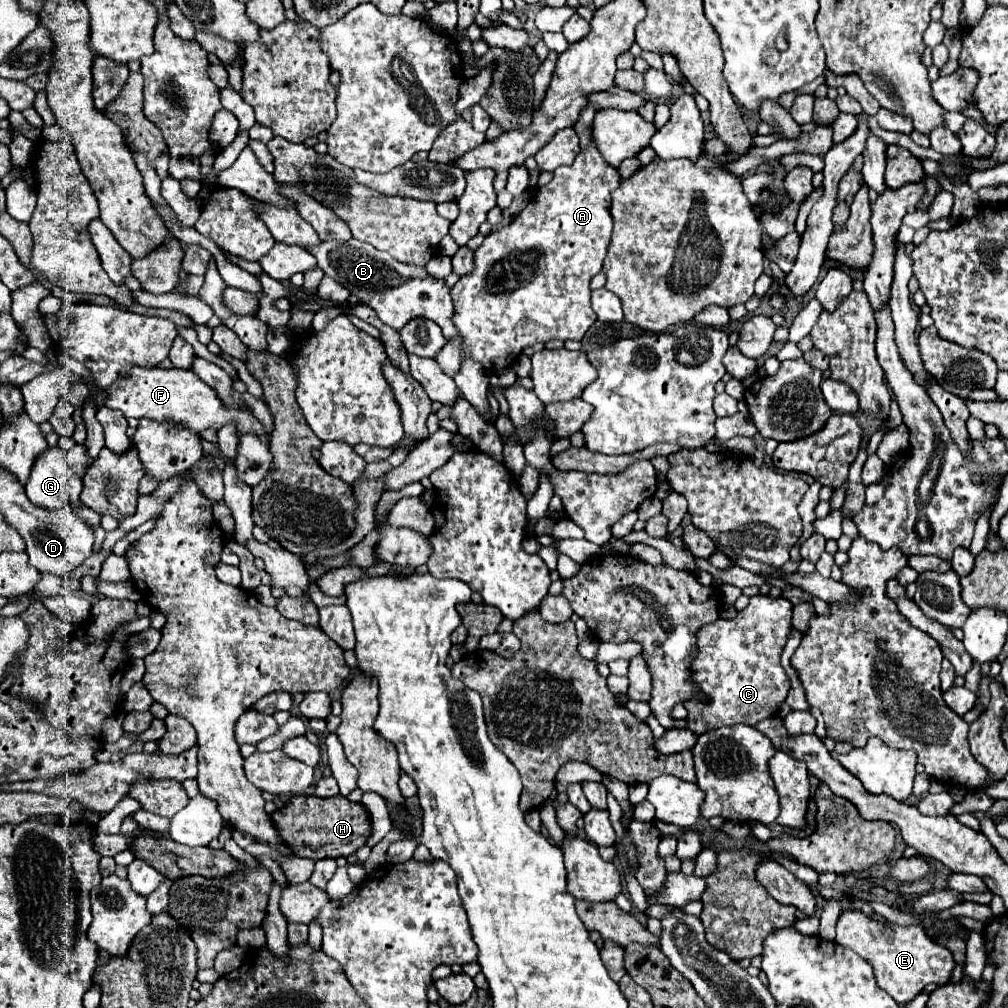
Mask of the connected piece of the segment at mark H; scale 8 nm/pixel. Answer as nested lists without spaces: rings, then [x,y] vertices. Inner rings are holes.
[[[297,795],[297,797],[289,799],[289,803],[287,803],[283,809],[277,809],[275,813],[271,813],[271,821],[275,821],[275,829],[277,829],[279,837],[281,837],[281,841],[283,841],[297,857],[307,857],[307,859],[313,859],[313,861],[319,861],[319,859],[325,859],[325,857],[337,859],[339,855],[341,855],[341,857],[349,857],[349,853],[355,853],[361,845],[365,845],[365,839],[369,837],[369,815],[367,815],[365,807],[363,807],[361,803],[351,803],[351,801],[349,801],[347,797],[343,797],[343,795],[337,795],[337,797],[325,797],[325,799],[315,797],[315,795]]]

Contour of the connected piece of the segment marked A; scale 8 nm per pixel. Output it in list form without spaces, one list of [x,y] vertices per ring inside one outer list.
[[[593,135],[589,145],[575,157],[575,163],[555,169],[553,175],[555,177],[545,187],[537,189],[535,197],[513,219],[511,225],[485,237],[483,245],[475,251],[475,269],[455,283],[451,295],[457,315],[453,321],[461,331],[461,341],[447,341],[447,345],[437,355],[439,367],[449,377],[457,373],[461,351],[473,355],[473,359],[477,359],[487,373],[497,373],[499,369],[509,367],[525,347],[533,343],[547,343],[551,339],[581,341],[587,329],[595,323],[597,317],[591,311],[589,281],[601,271],[607,247],[611,243],[611,191],[621,185],[621,177],[617,169],[609,167],[609,163],[601,159]]]

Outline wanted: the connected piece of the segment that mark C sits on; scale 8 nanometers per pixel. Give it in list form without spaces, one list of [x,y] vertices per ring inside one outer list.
[[[755,595],[751,603],[737,613],[735,619],[717,619],[715,623],[703,625],[697,631],[697,655],[691,667],[691,679],[697,683],[703,699],[687,701],[687,729],[695,735],[703,735],[707,731],[725,727],[725,725],[757,725],[761,719],[773,717],[779,703],[785,701],[789,693],[789,679],[779,663],[781,651],[787,643],[791,631],[791,611],[793,605],[787,599],[773,599],[769,595]]]

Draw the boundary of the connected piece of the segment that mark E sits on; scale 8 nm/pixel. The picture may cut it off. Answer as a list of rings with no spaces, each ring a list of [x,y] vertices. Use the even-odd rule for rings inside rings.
[[[843,911],[837,921],[839,945],[853,949],[873,967],[877,985],[889,993],[899,1005],[913,1001],[927,985],[945,985],[955,967],[953,955],[947,947],[931,941],[919,925],[889,923],[879,915],[863,915],[861,911]]]

